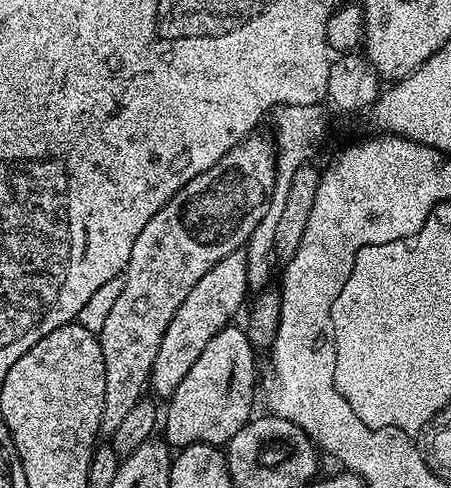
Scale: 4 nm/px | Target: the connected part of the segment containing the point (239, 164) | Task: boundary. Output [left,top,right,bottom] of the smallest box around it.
[98,135,277,433]

